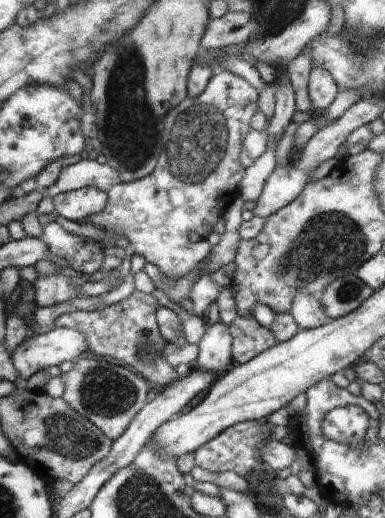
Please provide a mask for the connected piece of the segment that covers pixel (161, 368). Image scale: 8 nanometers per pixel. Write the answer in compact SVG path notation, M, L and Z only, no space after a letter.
M133 291L127 299L96 311L75 311L61 315L55 320L55 328L70 328L79 331L87 341L88 354L108 359L119 365L125 365L133 373L141 375L150 385L150 389L161 392L178 381L180 376L175 367L171 367L163 351L167 341L161 336L156 312L159 306L152 294Z

